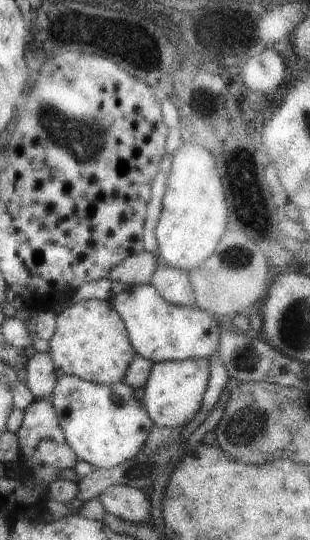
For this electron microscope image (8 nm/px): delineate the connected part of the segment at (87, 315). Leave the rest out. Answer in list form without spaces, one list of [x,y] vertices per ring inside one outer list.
[[[87,300],[76,304],[67,304],[65,311],[57,314],[57,316],[55,335],[49,342],[51,345],[51,359],[54,366],[58,370],[62,370],[61,373],[69,374],[88,382],[94,382],[95,384],[107,384],[110,386],[123,381],[124,384],[134,388],[134,390],[144,388],[144,383],[150,377],[152,363],[135,353],[124,320],[109,302]]]

